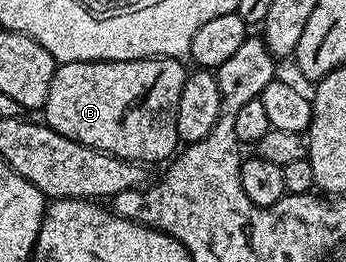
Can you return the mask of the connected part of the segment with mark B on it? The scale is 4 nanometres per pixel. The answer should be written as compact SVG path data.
M142 58L132 62L65 62L55 67L53 84L41 111L46 125L93 150L128 158L130 162L148 164L170 159L180 145L177 132L177 108L189 73L177 58Z

